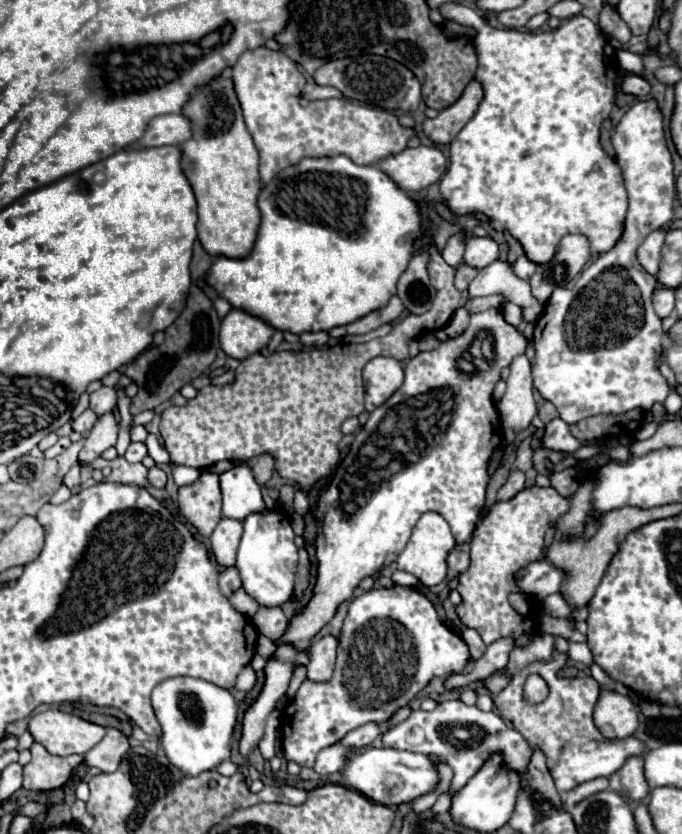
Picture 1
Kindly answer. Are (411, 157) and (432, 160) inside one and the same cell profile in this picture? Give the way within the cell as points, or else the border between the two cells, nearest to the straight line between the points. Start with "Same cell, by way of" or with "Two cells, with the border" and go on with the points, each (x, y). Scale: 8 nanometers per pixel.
Same cell, by way of (422, 158)

